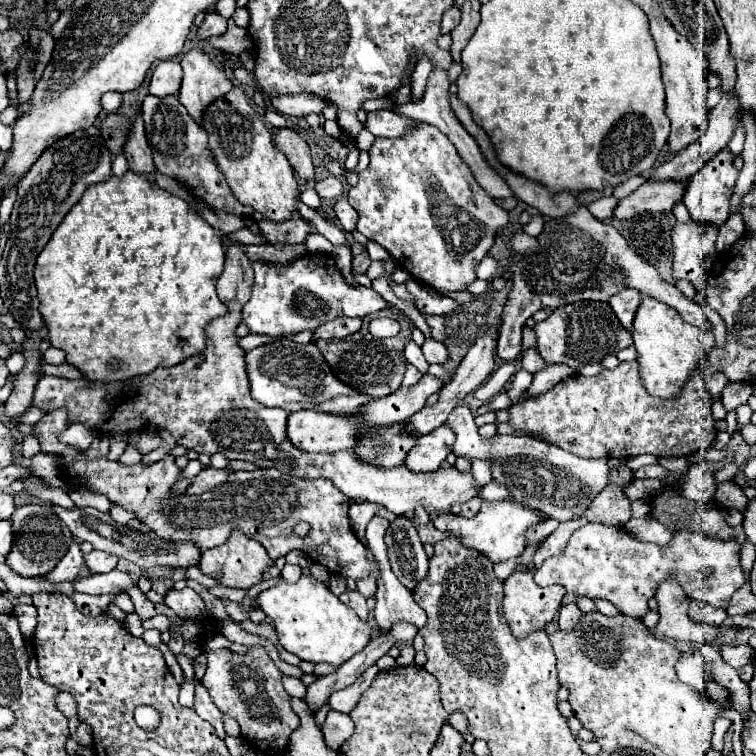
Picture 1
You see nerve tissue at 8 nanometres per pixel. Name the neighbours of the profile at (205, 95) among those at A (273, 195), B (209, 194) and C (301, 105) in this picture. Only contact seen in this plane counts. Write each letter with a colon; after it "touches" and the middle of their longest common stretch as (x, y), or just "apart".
A: touches (215, 99)
B: touches (187, 111)
C: apart

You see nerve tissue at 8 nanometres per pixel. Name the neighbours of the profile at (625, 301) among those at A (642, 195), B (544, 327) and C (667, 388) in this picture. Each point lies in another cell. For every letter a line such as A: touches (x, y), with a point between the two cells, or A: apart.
A: apart
B: touches (617, 317)
C: touches (636, 312)

